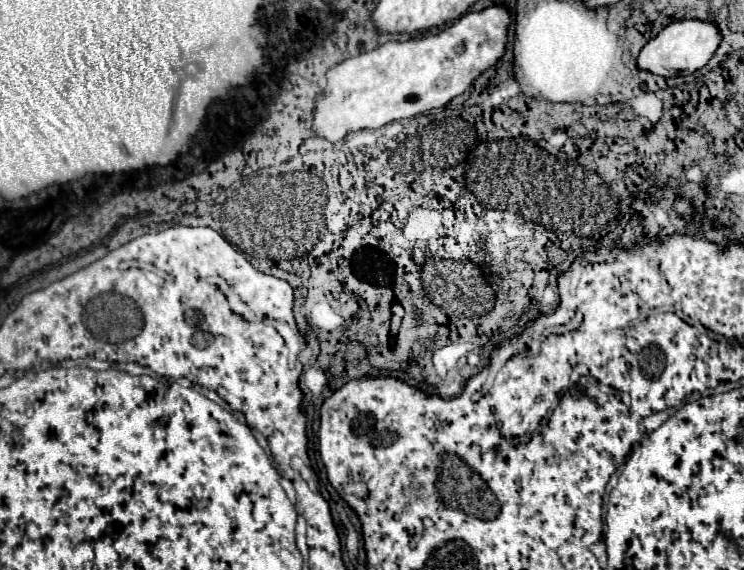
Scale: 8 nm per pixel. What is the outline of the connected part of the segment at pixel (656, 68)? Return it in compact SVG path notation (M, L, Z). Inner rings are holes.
M681 19L667 25L655 39L651 39L637 59L637 65L645 71L653 71L655 75L689 75L697 69L701 69L717 51L721 43L721 29L715 21L703 21L703 19Z

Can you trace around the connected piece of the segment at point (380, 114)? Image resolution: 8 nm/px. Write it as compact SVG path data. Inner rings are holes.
M491 5L483 11L469 11L461 15L453 25L441 31L427 31L421 37L413 37L407 41L389 41L369 53L361 53L359 57L335 65L325 75L327 91L315 101L315 117L313 117L315 135L325 137L327 141L339 141L349 131L377 129L399 119L421 115L429 109L443 107L453 97L465 93L479 75L497 65L497 61L505 55L509 25L511 25L509 9L505 5Z

